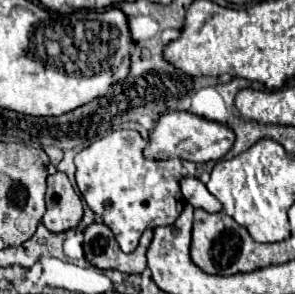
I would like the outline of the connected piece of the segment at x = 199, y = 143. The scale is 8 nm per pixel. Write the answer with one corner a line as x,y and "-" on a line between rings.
168,111
158,117
158,123
154,131
148,137
146,157
150,159
188,159
194,163
208,163
222,159
234,145
236,135
228,125
206,121
198,115
192,115
188,111

